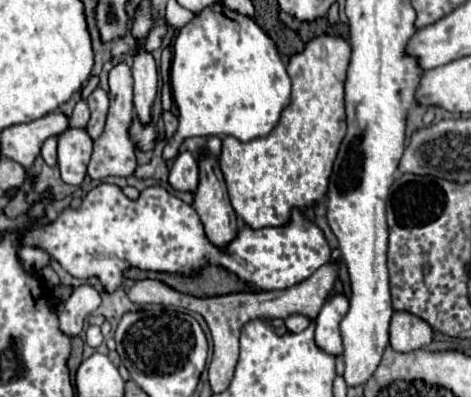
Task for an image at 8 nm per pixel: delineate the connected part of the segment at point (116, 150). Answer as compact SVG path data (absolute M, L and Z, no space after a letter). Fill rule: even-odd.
M117 64L111 72L109 72L109 116L107 116L107 124L103 134L95 140L95 150L93 150L93 158L89 162L89 176L93 180L105 180L107 176L131 176L133 170L137 168L135 162L135 144L131 140L131 122L133 122L133 78L131 78L131 70L125 64Z

